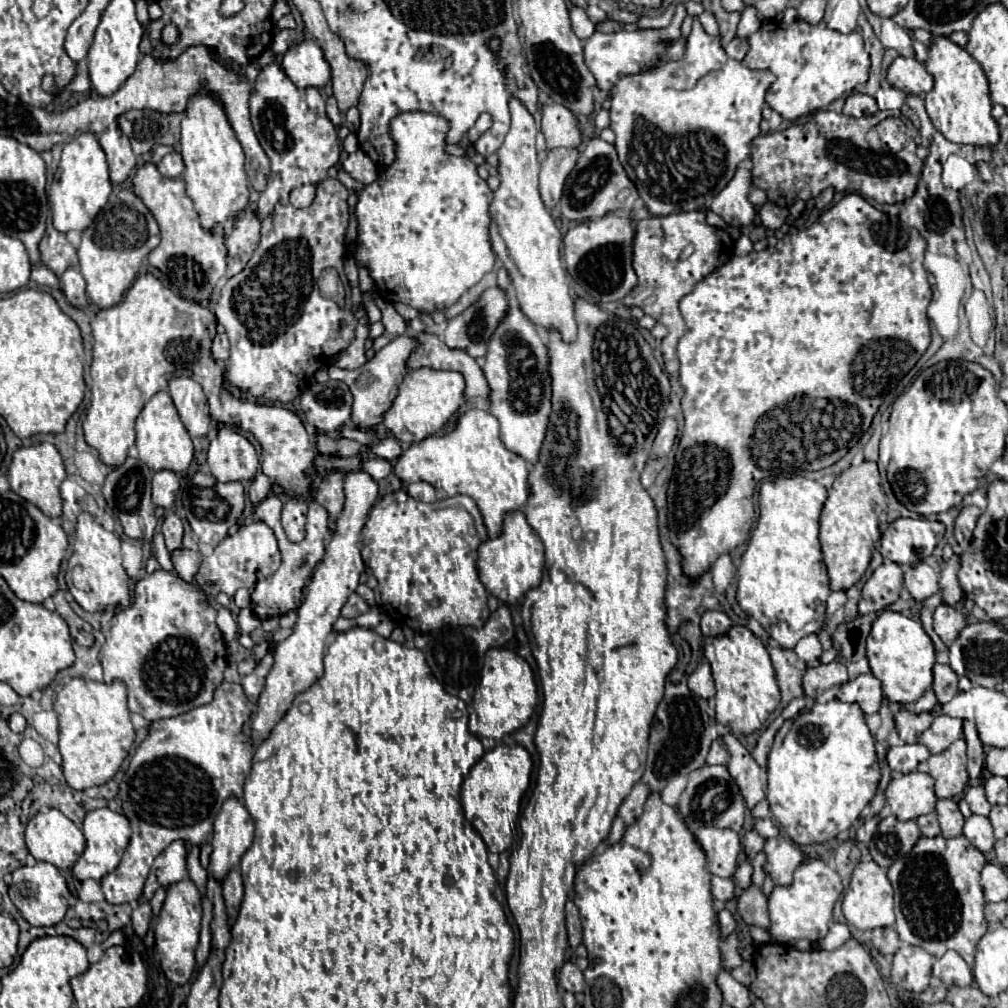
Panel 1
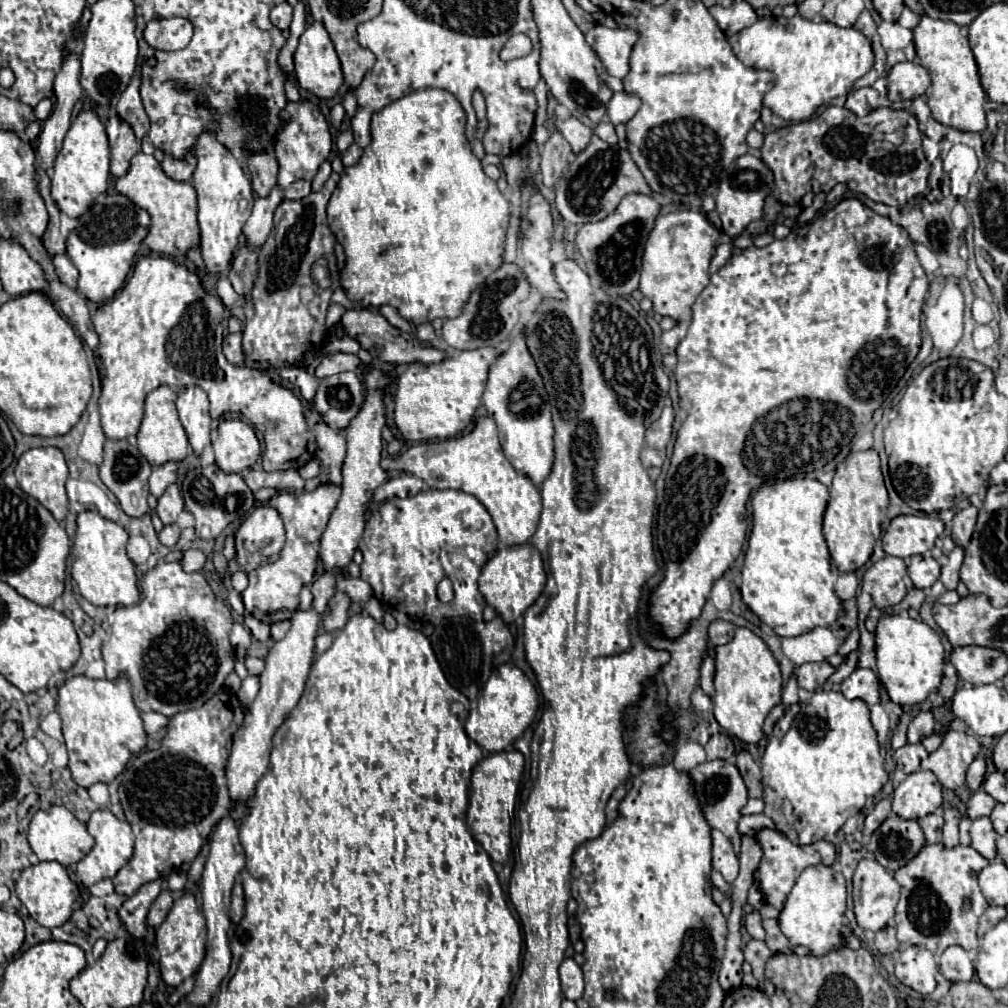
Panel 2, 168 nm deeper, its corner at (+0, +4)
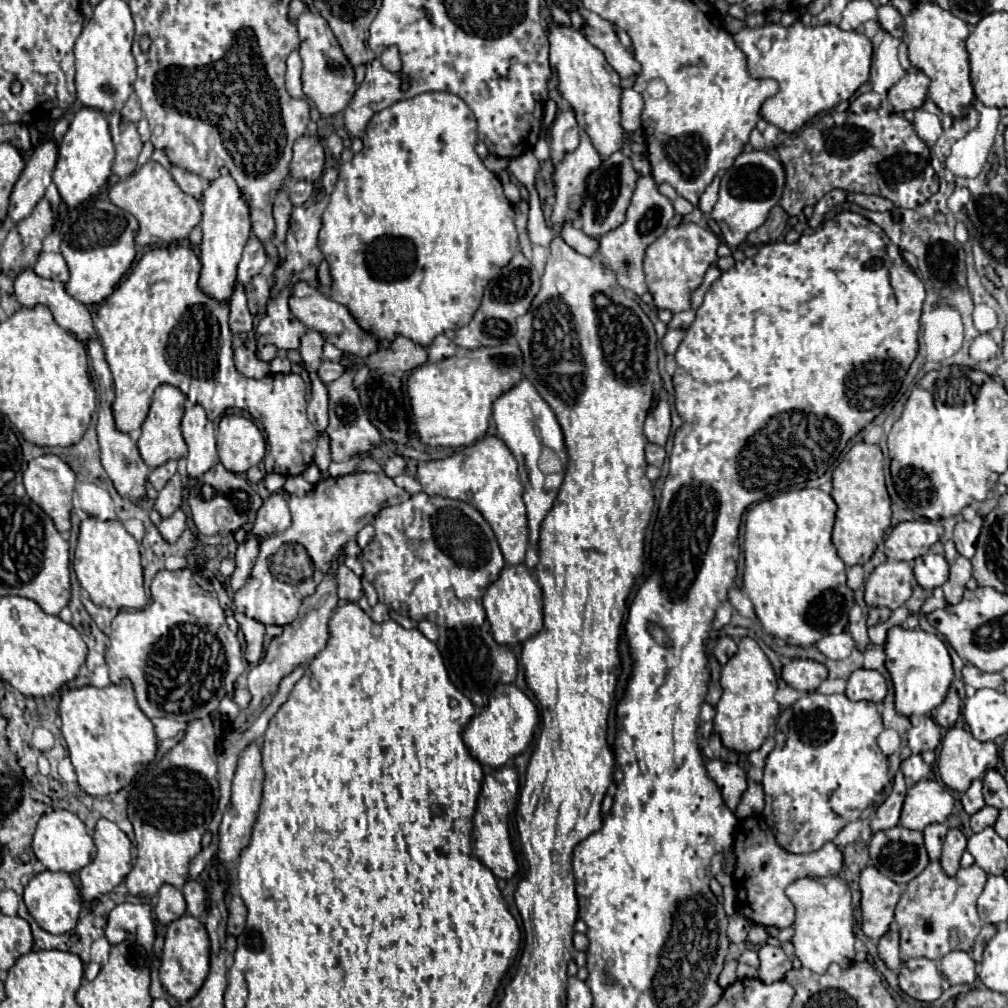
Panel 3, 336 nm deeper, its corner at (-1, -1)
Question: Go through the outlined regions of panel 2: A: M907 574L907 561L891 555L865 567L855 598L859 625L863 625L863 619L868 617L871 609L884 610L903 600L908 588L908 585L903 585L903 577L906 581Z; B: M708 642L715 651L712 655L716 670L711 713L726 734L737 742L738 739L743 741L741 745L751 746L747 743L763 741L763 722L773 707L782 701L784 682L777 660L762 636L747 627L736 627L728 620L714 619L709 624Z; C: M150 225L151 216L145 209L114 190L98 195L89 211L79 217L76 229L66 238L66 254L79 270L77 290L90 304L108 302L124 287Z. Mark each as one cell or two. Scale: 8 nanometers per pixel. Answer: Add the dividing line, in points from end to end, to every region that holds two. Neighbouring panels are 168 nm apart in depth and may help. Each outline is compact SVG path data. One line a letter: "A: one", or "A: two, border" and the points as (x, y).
A: one
B: two, border (736, 627), (730, 640), (712, 647)
C: one

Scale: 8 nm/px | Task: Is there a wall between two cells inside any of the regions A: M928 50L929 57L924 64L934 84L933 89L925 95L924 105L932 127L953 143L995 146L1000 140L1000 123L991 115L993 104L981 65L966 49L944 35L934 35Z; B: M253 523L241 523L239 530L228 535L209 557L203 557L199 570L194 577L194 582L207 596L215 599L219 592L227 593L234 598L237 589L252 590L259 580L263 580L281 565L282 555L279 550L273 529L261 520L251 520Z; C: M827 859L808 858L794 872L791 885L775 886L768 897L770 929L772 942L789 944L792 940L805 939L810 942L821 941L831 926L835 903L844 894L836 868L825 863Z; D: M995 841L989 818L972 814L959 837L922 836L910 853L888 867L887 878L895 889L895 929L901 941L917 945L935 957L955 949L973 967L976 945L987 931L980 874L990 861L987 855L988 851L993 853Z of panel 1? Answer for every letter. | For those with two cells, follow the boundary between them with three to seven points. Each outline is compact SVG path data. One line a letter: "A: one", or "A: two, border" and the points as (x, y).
A: one
B: one
C: one
D: two, border (962, 833), (974, 846), (986, 855)

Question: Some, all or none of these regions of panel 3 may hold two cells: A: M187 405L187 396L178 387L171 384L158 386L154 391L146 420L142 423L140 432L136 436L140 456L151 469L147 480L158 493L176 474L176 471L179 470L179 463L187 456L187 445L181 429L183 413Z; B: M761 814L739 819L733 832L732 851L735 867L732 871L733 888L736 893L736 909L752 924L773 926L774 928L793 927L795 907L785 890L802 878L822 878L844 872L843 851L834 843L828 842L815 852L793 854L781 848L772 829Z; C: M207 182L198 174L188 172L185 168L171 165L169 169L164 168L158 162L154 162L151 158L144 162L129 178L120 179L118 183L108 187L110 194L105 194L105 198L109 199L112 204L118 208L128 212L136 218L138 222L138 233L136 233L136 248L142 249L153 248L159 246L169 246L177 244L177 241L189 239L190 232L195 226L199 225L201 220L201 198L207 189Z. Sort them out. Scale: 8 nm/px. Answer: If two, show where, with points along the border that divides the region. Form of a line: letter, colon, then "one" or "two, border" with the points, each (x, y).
A: two, border (178, 463), (173, 459), (169, 459), (151, 469)
B: one
C: two, border (169, 169), (169, 174), (177, 185), (200, 201)

